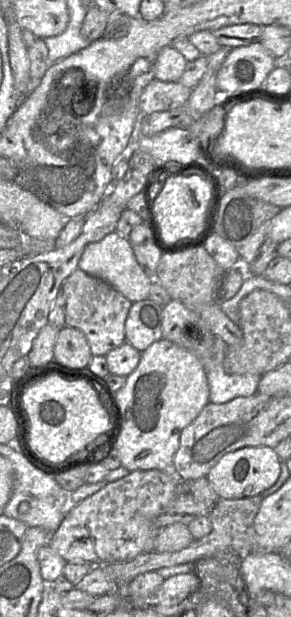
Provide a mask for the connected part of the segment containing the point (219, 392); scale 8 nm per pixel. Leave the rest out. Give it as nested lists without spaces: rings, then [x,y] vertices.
[[[217,355],[205,362],[205,372],[210,388],[210,402],[227,403],[237,397],[250,397],[257,393],[261,380],[257,374],[228,374],[222,363],[217,362]]]

